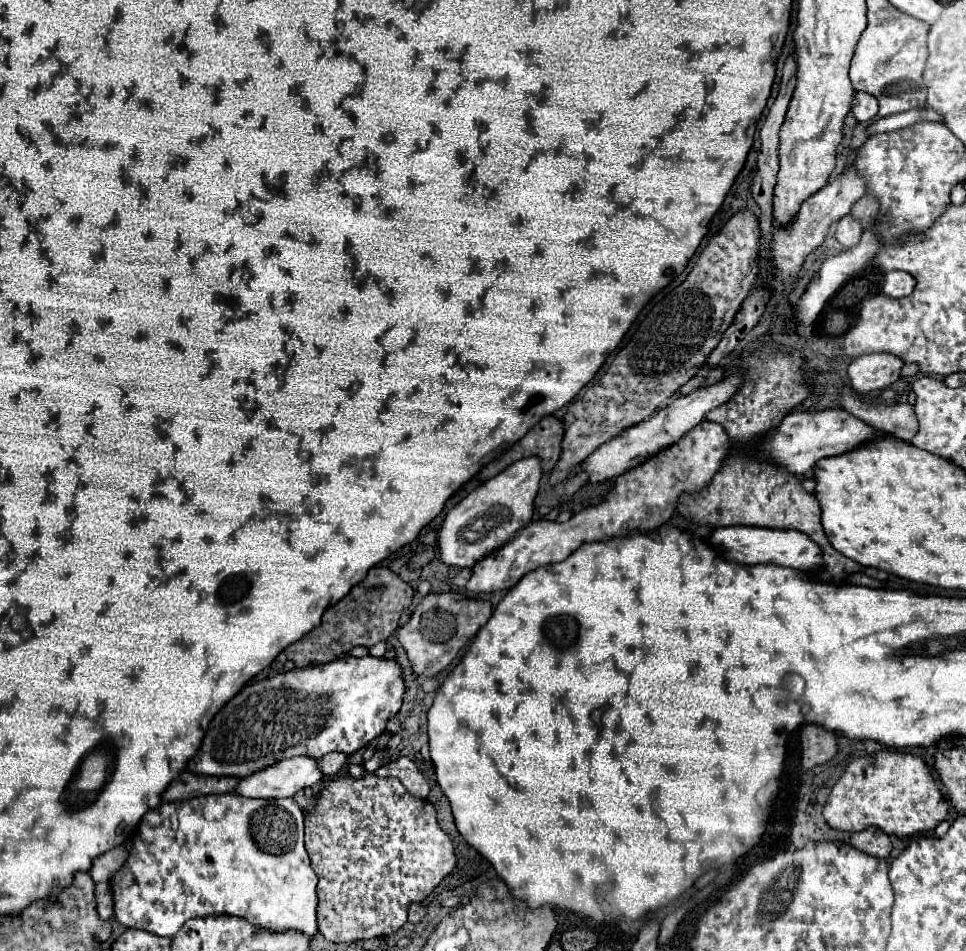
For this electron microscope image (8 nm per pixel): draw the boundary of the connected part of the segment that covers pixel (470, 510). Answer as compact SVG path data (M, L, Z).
M531 456L523 458L491 480L483 482L479 488L469 492L445 518L441 534L439 534L439 548L441 560L451 566L473 566L487 554L503 548L521 528L531 522L535 512L535 498L539 492L539 480L543 476L541 458Z

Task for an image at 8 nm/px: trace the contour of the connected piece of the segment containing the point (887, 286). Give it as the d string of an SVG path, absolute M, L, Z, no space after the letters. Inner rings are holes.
M887 272L883 292L891 298L903 298L909 296L915 288L915 278L909 272Z

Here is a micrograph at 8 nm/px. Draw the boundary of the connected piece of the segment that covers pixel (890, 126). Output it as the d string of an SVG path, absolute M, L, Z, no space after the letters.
M931 108L907 110L907 112L901 112L901 114L893 114L893 116L875 120L871 126L867 126L865 134L871 136L871 134L879 134L879 132L891 132L891 130L897 130L897 128L911 126L911 124L915 124L919 120L943 120L943 118L939 114L935 114Z

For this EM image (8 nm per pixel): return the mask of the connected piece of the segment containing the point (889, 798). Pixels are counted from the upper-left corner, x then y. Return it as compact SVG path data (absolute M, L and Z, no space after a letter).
M881 748L871 756L861 756L847 764L829 794L823 816L831 828L845 832L879 826L887 834L915 836L933 830L941 820L945 820L947 810L949 806L933 770L921 756Z

